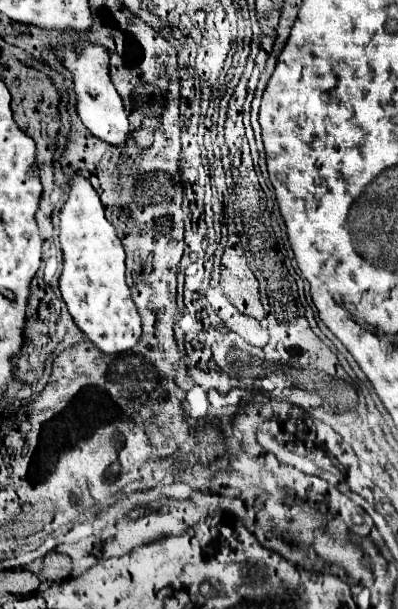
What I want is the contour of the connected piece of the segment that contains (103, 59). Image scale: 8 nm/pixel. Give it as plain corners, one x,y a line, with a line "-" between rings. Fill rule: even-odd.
80,41
76,45
66,45
62,49
50,47
50,53
72,73
74,93
76,93
76,110
87,129
94,136
100,137
102,141
108,141
110,145
124,147
130,137
130,125
128,125
122,99
110,81
110,55
106,47

